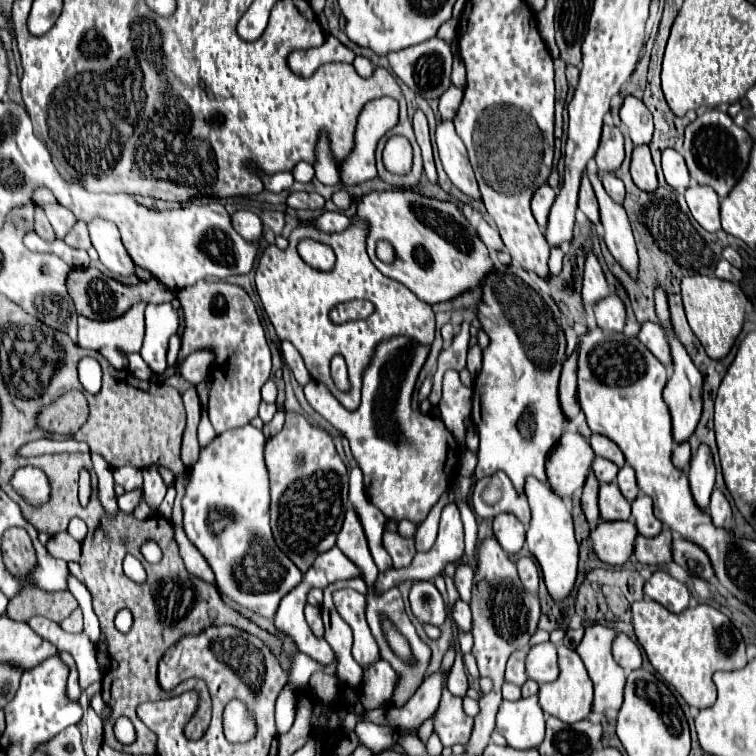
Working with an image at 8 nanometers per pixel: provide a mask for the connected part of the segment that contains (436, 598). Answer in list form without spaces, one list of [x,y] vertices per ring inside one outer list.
[[[413,582],[409,590],[409,602],[413,614],[421,622],[429,622],[435,626],[441,626],[445,622],[445,602],[433,582]]]

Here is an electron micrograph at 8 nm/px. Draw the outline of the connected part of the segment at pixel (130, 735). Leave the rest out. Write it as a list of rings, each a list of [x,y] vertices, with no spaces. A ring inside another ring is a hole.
[[[119,718],[115,722],[115,736],[119,742],[123,744],[131,744],[135,740],[135,730],[133,730],[133,724],[127,720],[127,718]]]

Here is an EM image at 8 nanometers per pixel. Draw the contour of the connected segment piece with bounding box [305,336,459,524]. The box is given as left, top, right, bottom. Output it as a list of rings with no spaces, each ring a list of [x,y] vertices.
[[[409,338],[381,342],[371,366],[363,376],[363,398],[355,412],[343,410],[329,389],[311,380],[305,386],[307,402],[329,420],[351,444],[353,456],[363,470],[365,494],[387,518],[421,524],[439,496],[457,476],[459,448],[443,420],[431,420],[411,408],[411,392],[417,374],[429,354],[429,346]]]

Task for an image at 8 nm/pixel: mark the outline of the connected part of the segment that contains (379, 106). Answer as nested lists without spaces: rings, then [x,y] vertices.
[[[377,98],[365,104],[355,132],[355,148],[349,154],[349,160],[341,164],[343,184],[355,186],[377,176],[375,146],[377,140],[397,124],[397,110],[399,106],[393,98]]]

